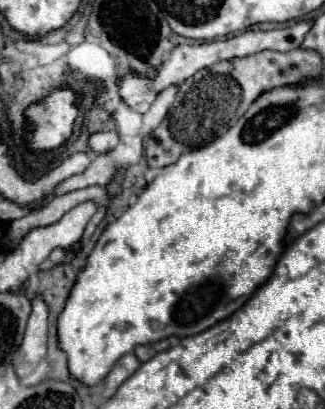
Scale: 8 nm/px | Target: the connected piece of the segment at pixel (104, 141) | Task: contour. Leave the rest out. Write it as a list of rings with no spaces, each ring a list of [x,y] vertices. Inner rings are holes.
[[[100,131],[88,137],[88,147],[94,153],[108,153],[116,147],[116,143],[118,143],[118,135],[114,131]]]

